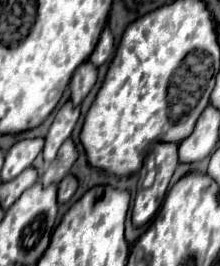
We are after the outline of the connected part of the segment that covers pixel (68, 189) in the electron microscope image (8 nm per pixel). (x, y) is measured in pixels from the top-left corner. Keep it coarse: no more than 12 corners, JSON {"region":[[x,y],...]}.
{"region":[[75,175],[59,183],[59,203],[71,199],[77,189]]}

